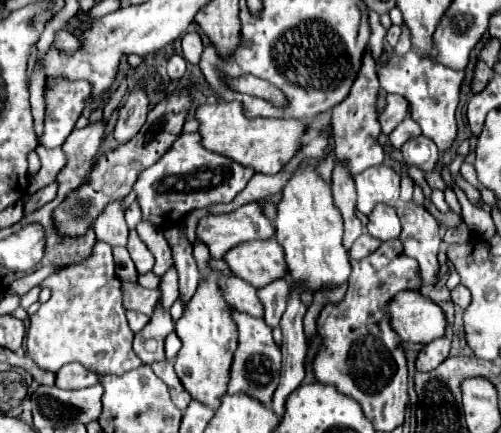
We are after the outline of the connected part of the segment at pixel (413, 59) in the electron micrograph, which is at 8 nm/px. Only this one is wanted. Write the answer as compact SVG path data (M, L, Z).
M410 51L404 57L394 57L378 69L380 87L386 93L398 93L408 99L410 117L420 125L422 133L430 137L438 149L448 149L456 137L456 119L454 111L458 105L458 91L464 79L462 71L452 71L442 65L422 59L418 53Z

